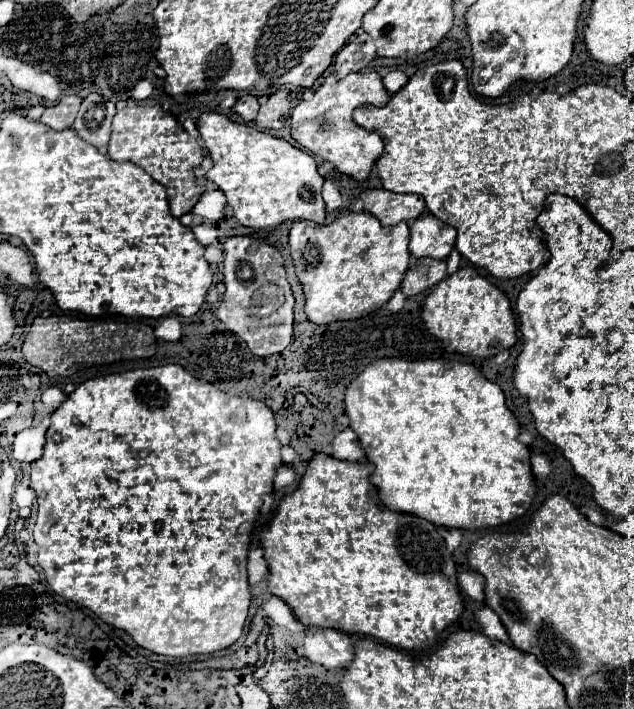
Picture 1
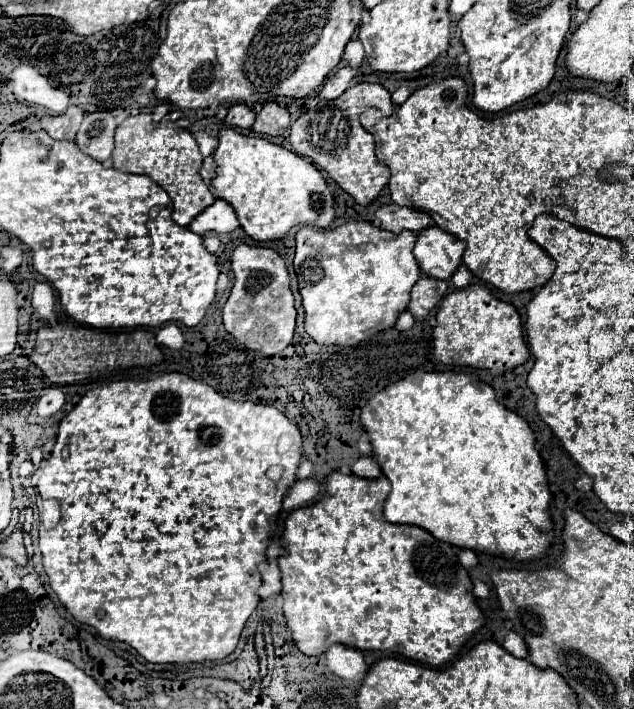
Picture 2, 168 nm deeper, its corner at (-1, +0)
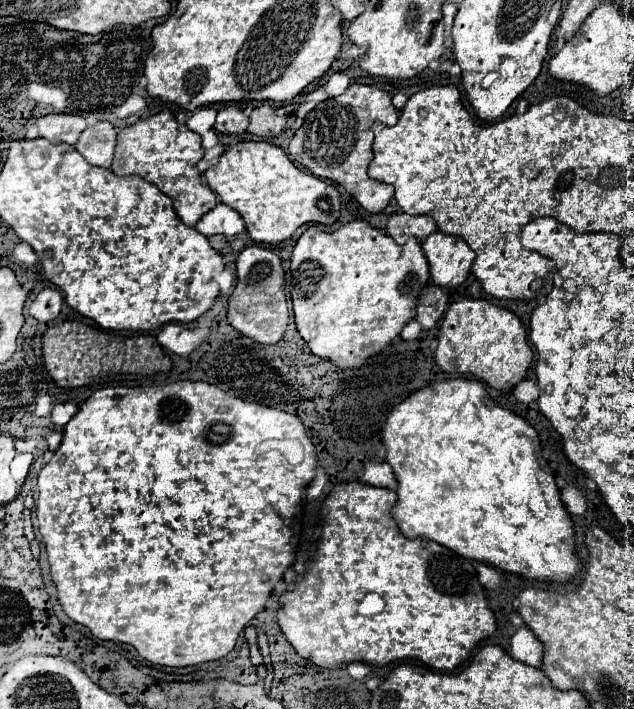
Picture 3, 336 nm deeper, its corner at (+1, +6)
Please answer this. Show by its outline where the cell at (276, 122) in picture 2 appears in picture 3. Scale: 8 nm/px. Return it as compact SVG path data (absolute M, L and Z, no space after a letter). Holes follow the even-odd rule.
M272 106L254 108L254 112L250 114L248 132L254 136L260 136L260 138L278 136L284 128L286 128L286 118L280 116L276 112L276 108L272 108Z

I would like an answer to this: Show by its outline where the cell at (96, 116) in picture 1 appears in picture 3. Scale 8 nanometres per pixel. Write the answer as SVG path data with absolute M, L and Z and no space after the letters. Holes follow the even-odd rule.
M98 122L80 134L76 142L76 150L90 164L110 168L114 146L116 146L116 132L118 130L110 122Z

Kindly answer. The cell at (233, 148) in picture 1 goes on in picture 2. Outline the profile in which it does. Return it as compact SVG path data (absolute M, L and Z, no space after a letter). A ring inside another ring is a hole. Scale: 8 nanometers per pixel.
M232 128L220 132L220 144L214 152L216 178L212 186L216 198L226 200L240 220L244 232L258 240L280 240L294 226L328 228L334 220L334 194L320 170L298 154L272 144L264 138L244 136Z

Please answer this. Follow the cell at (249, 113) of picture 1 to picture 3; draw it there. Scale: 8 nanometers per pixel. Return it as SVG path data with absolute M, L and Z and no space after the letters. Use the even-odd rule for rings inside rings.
M230 104L218 112L216 130L222 134L244 134L248 128L248 116L242 108Z

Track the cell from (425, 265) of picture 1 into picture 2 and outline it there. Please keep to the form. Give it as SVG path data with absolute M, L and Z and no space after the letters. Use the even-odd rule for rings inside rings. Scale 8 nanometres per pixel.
M422 276L418 284L412 290L412 300L410 300L410 314L418 320L424 320L432 310L436 310L446 296L448 284L430 276Z

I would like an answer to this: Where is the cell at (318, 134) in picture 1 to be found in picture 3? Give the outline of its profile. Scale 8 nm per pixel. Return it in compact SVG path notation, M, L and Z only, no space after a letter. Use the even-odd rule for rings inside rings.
M350 84L344 94L320 102L312 112L308 112L304 124L292 136L288 152L294 162L308 168L318 178L338 182L368 212L382 212L390 202L394 188L390 184L372 180L366 172L372 160L374 134L370 126L374 120L380 120L384 124L396 124L398 110L392 106L392 96L376 86Z

